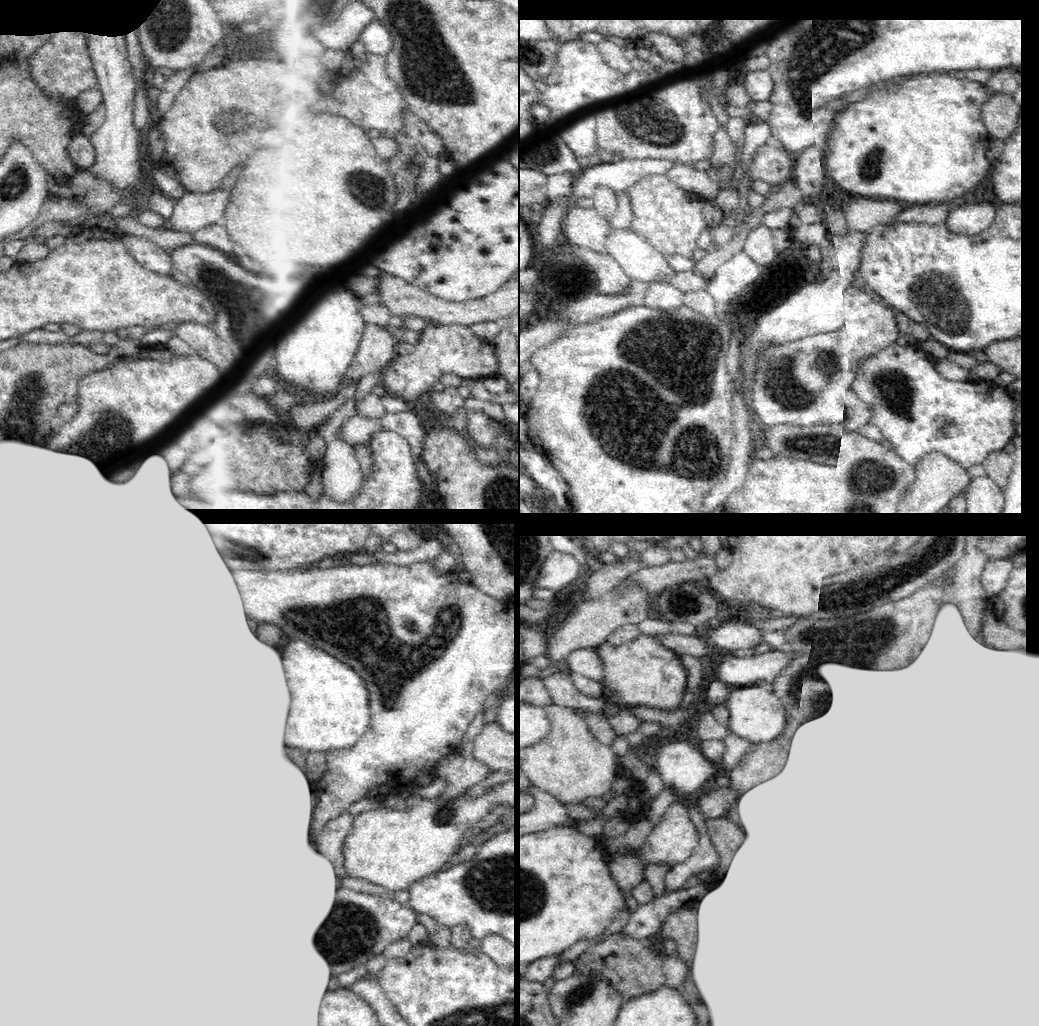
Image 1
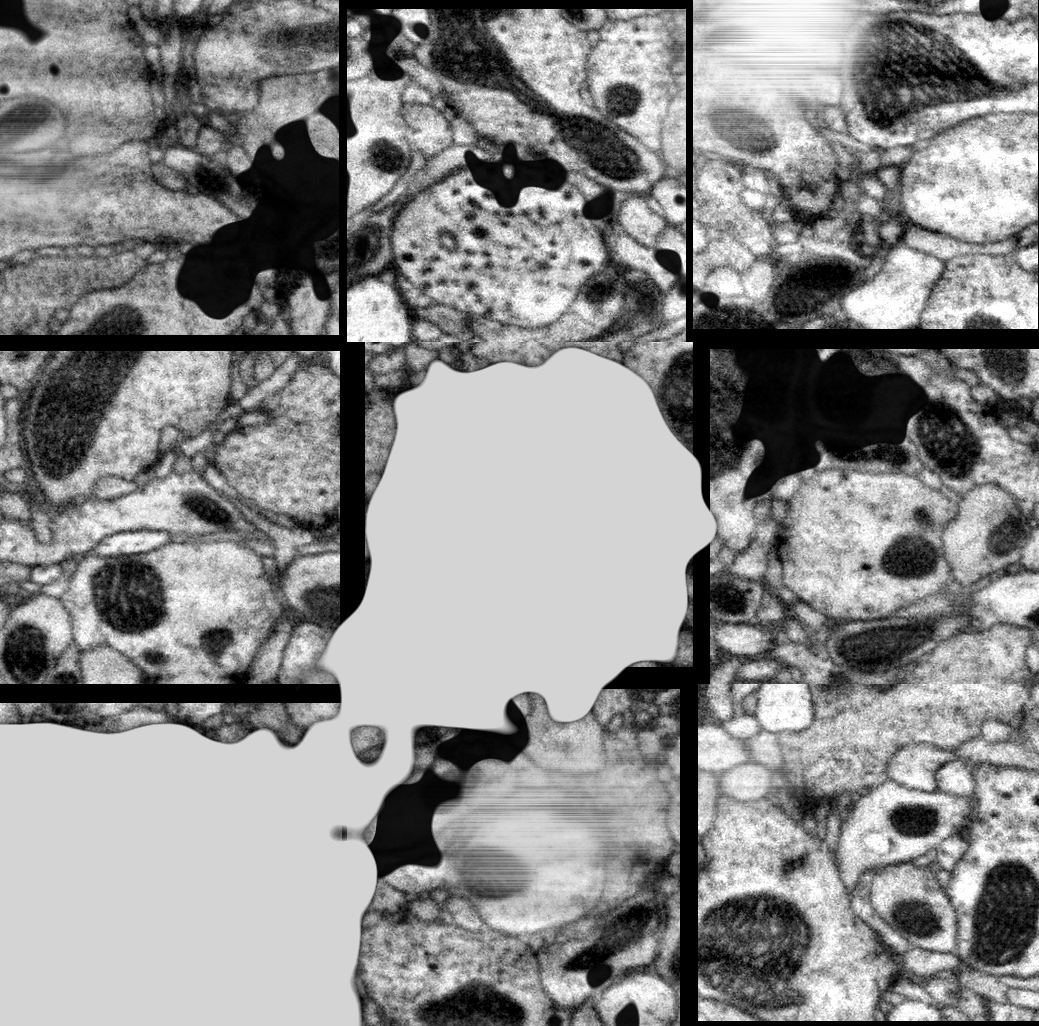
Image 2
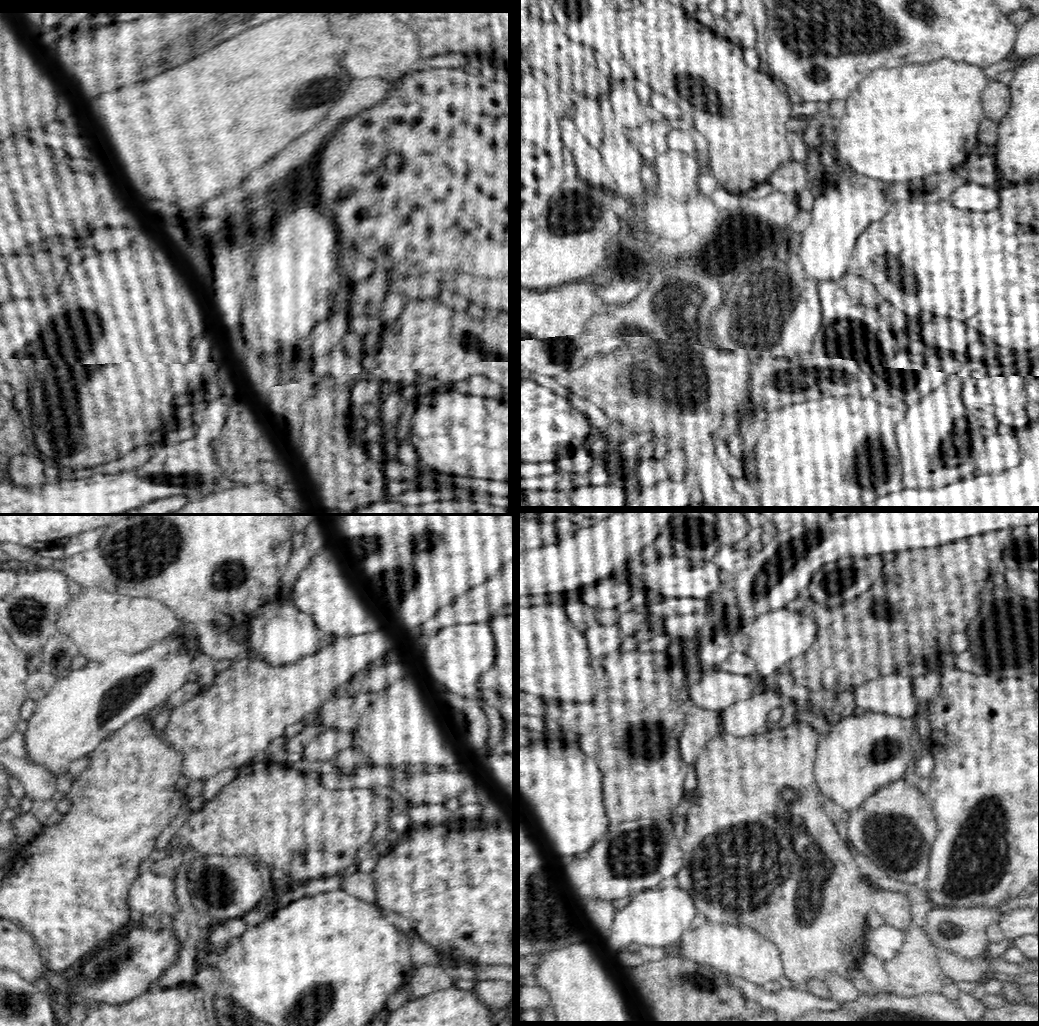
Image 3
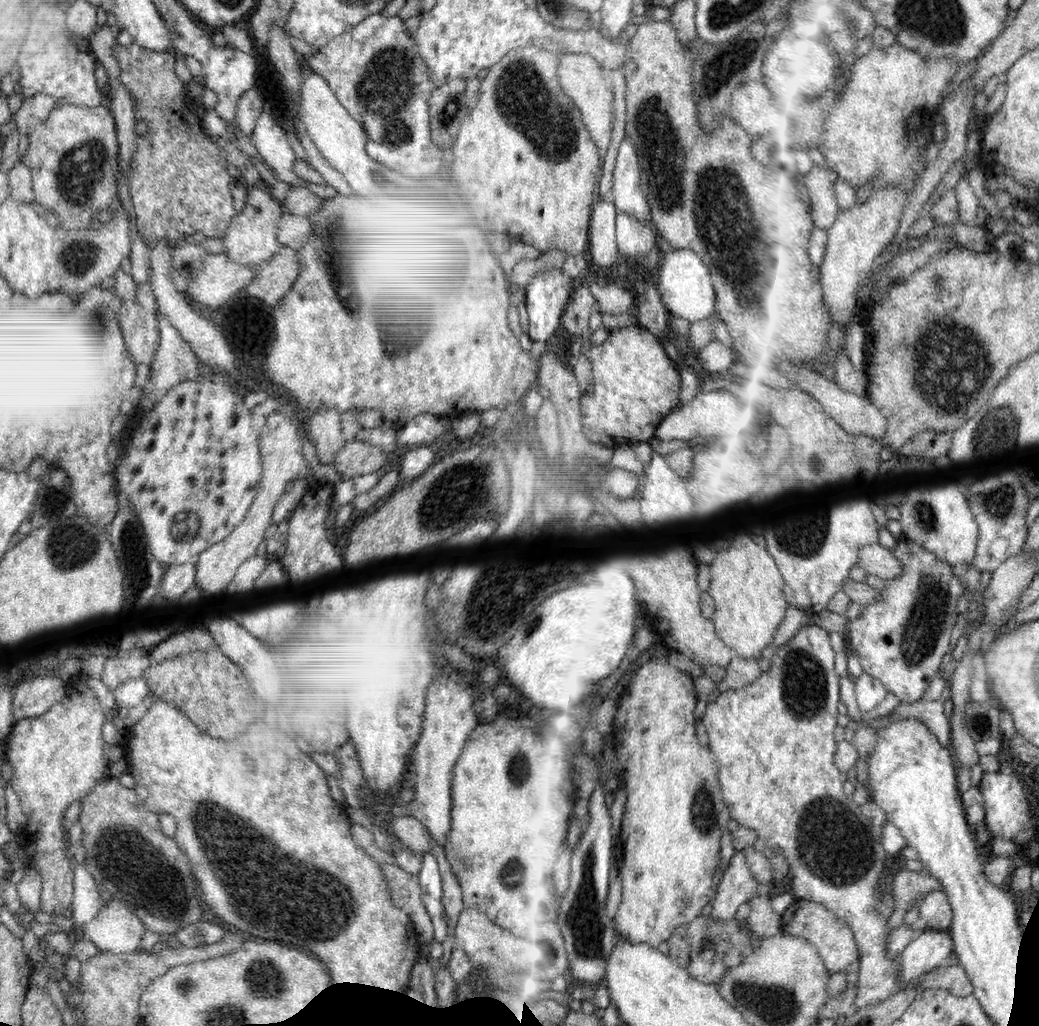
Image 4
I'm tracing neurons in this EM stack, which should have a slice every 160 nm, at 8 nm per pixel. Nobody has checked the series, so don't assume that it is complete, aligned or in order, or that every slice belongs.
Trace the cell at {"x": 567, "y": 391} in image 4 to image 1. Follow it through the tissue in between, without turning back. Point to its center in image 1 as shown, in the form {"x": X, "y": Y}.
{"x": 705, "y": 566}

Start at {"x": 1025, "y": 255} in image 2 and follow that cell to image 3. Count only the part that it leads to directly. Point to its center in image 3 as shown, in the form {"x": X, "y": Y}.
{"x": 971, "y": 197}

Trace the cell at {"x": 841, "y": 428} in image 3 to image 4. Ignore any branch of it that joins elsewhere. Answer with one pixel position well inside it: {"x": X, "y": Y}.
{"x": 522, "y": 162}

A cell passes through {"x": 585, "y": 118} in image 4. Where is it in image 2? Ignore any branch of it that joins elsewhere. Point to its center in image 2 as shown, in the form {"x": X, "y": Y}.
{"x": 988, "y": 533}

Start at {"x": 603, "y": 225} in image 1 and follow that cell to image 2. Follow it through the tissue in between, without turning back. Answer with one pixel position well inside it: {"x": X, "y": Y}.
{"x": 637, "y": 218}

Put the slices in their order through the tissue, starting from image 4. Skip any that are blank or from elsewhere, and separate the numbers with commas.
4, 1, 2, 3

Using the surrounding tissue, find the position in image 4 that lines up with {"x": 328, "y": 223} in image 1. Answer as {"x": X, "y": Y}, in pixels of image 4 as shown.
{"x": 71, "y": 593}

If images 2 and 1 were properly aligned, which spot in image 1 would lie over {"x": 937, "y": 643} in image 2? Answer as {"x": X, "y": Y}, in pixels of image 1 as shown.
{"x": 903, "y": 585}

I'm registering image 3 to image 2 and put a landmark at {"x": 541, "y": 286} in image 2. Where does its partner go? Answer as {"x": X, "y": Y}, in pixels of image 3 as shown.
{"x": 488, "y": 241}

